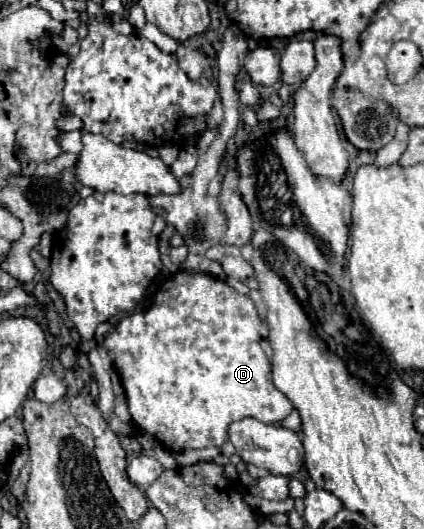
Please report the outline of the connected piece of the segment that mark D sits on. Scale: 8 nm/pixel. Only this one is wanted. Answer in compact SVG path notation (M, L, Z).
M204 236L200 242L202 242L202 246L196 246L196 248L188 246L188 256L183 262L182 268L180 267L175 275L166 277L166 280L163 278L163 283L154 294L154 303L146 309L146 312L134 312L130 316L122 318L114 330L104 338L104 346L108 348L108 358L112 360L114 368L120 374L120 382L122 382L122 388L126 392L128 410L133 423L143 433L151 434L156 440L160 440L166 446L166 450L170 450L170 452L182 452L188 448L198 450L198 448L208 448L208 446L222 446L228 440L228 426L232 422L250 416L250 418L256 418L256 420L266 422L266 424L278 424L292 410L292 404L288 402L288 398L280 390L276 390L276 386L272 384L272 376L270 376L272 349L268 339L266 339L266 324L258 318L258 312L256 312L252 300L248 296L238 294L236 290L232 290L226 284L226 274L223 269L220 270L222 268L220 264L206 257L205 253L212 246L206 246Z

